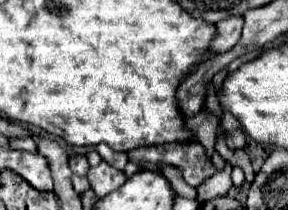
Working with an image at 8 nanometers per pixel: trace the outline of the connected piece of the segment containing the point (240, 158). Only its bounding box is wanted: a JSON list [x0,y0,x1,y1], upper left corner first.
[217,134,255,184]

